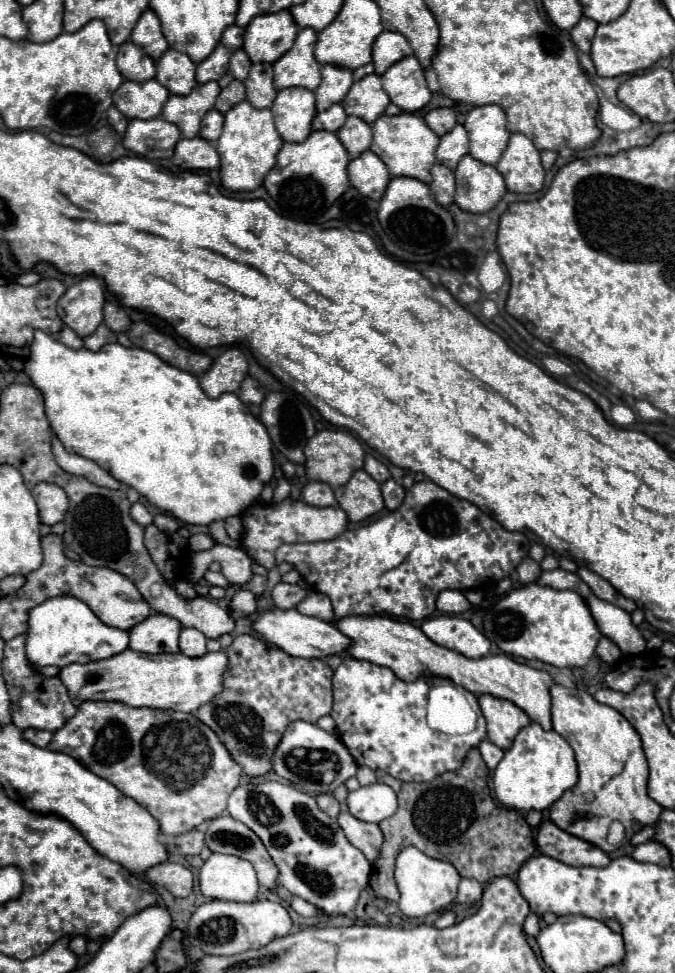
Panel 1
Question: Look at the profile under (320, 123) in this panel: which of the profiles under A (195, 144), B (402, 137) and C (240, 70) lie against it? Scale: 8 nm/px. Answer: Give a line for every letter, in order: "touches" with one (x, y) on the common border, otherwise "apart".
A: apart
B: apart
C: apart

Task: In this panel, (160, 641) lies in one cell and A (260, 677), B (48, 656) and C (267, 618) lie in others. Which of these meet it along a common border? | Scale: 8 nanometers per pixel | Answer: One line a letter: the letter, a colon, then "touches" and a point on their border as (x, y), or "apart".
A: apart
B: touches (128, 639)
C: apart

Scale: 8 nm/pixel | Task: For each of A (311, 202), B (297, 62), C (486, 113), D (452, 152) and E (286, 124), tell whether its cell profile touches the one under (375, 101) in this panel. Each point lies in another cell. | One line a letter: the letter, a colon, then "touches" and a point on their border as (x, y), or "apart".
A: apart
B: apart
C: apart
D: apart
E: apart

